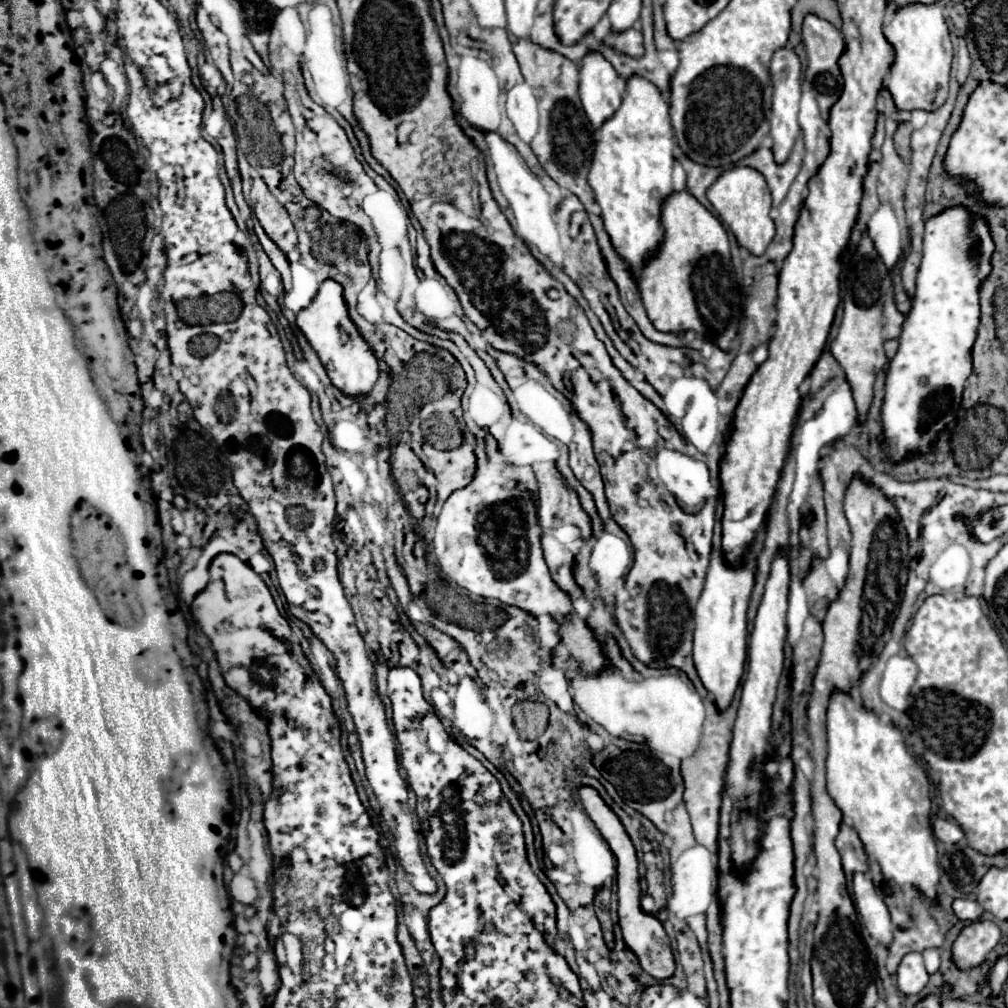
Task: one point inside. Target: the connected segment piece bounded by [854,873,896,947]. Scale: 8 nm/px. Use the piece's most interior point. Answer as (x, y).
(870, 907)

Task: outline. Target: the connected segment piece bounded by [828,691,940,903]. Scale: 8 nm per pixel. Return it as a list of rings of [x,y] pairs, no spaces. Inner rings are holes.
[[[834,691],[828,705],[828,789],[836,805],[844,815],[850,815],[854,829],[858,831],[866,853],[876,857],[882,867],[882,875],[900,887],[908,885],[932,903],[938,903],[938,851],[930,825],[930,783],[924,769],[908,753],[900,729],[892,723],[880,721],[878,715],[858,709],[854,699],[846,693]]]

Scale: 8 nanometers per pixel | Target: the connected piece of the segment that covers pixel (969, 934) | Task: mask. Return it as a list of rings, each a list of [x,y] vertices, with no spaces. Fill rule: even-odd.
[[[978,921],[964,927],[952,947],[954,963],[960,969],[970,969],[974,965],[980,965],[986,959],[986,955],[996,947],[998,939],[1000,939],[1000,929],[992,921]]]

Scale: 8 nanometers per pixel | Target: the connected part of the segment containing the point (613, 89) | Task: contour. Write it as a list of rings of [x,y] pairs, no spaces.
[[[588,51],[580,59],[580,99],[592,127],[614,115],[614,109],[622,103],[624,89],[626,81],[600,51]]]

